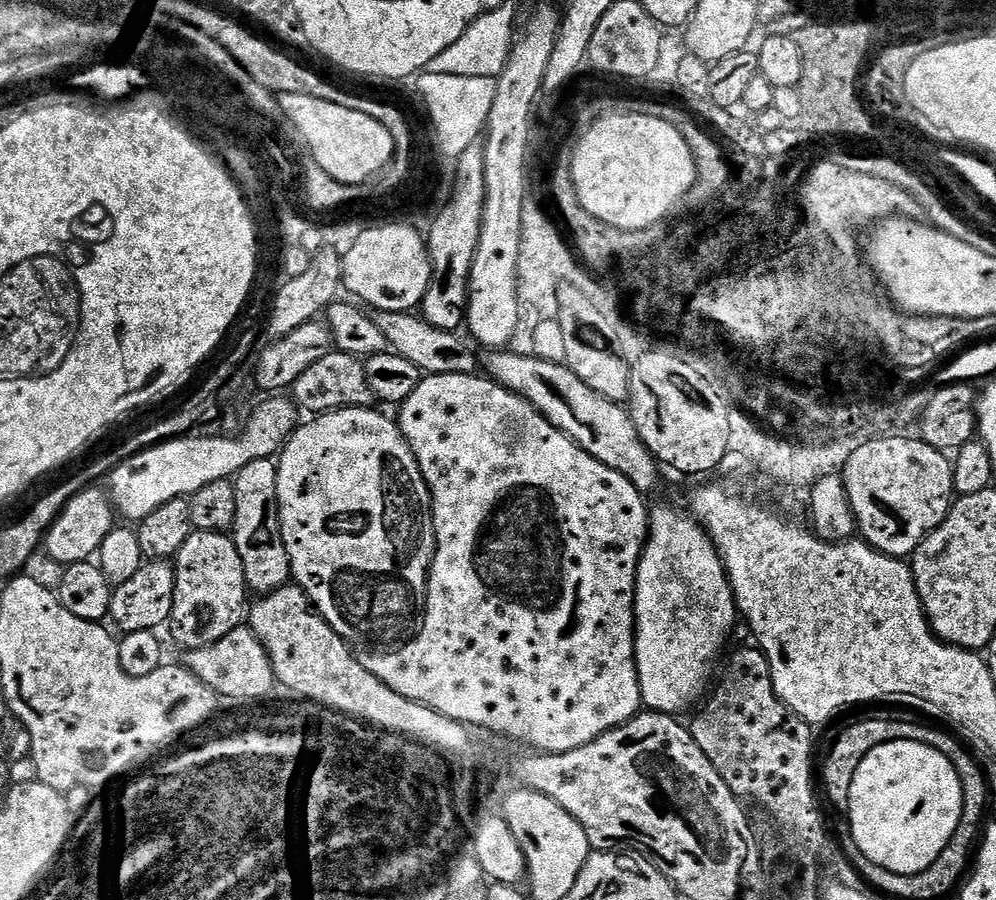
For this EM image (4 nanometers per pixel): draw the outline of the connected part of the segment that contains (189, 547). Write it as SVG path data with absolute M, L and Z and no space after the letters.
M193 531L186 546L174 558L176 581L174 602L168 619L172 636L184 650L205 648L241 627L246 616L244 596L249 595L248 583L231 535L222 532Z

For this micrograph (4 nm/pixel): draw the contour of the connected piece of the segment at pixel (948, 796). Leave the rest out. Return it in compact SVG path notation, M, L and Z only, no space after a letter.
M890 742L886 746L878 746L878 750L870 750L870 754L862 758L852 779L846 811L847 823L861 856L882 866L887 872L897 872L903 876L928 872L931 864L947 853L950 838L960 825L962 782L954 766L938 750L922 742Z

